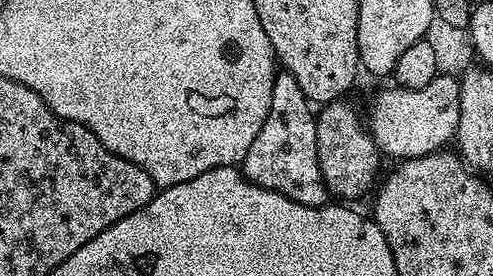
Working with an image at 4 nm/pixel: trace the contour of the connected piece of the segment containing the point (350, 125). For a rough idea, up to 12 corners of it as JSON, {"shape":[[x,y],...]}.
{"shape":[[348,101],[318,108],[317,161],[336,200],[376,186],[379,146]]}

